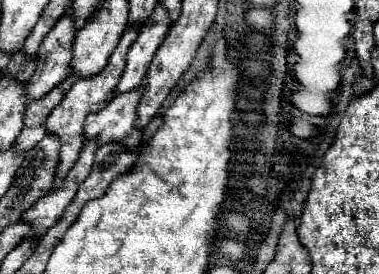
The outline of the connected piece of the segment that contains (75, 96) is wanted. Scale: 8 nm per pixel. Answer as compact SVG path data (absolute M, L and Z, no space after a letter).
M132 27L132 29L126 29L118 47L114 49L114 53L110 55L108 59L108 65L104 67L104 71L100 71L98 75L90 77L90 79L80 79L72 85L72 89L64 95L62 103L48 115L48 121L46 121L46 131L50 135L56 135L60 139L60 163L58 163L58 169L56 169L56 175L54 175L54 183L52 183L52 189L56 189L56 185L62 185L68 171L72 169L72 165L76 163L78 155L80 155L80 149L84 147L84 119L86 115L90 113L98 113L116 93L116 85L122 77L122 71L124 71L124 63L126 63L126 53L130 49L130 45L136 41L138 37L138 31Z

